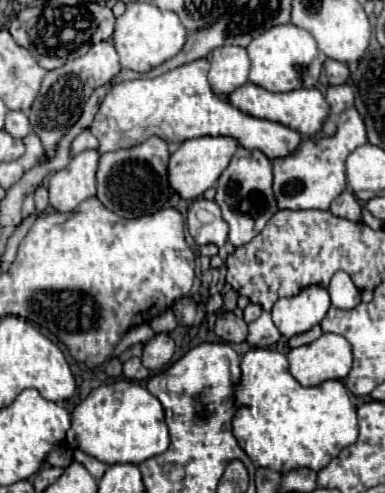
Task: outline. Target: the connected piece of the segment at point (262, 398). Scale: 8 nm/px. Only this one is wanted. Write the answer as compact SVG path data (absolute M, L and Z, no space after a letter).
M251 349L243 355L241 377L235 385L235 415L233 415L233 435L241 449L253 461L255 467L269 467L279 473L287 473L297 467L309 467L319 471L341 449L357 441L357 415L347 389L341 381L325 381L319 387L301 387L289 373L287 357L275 349Z

